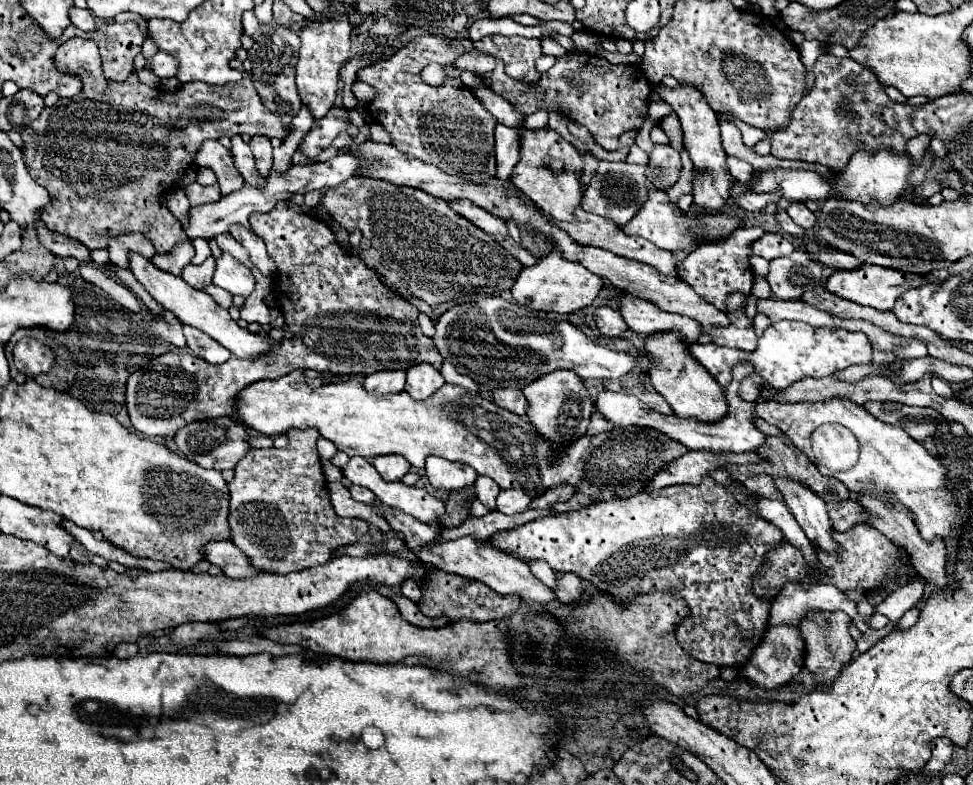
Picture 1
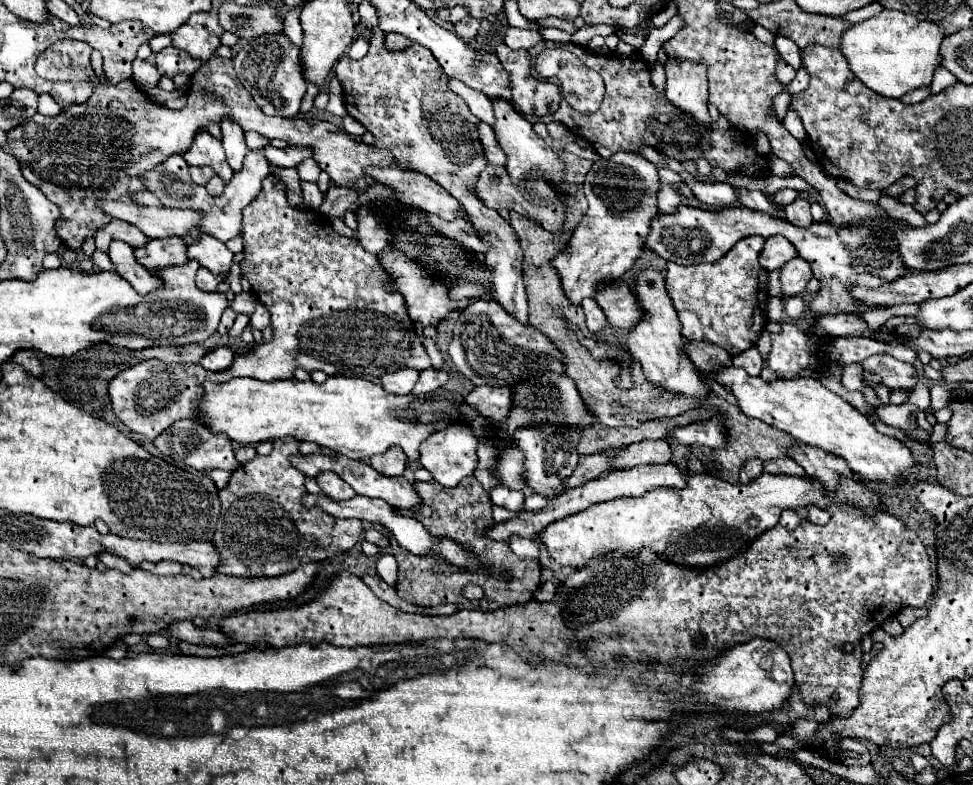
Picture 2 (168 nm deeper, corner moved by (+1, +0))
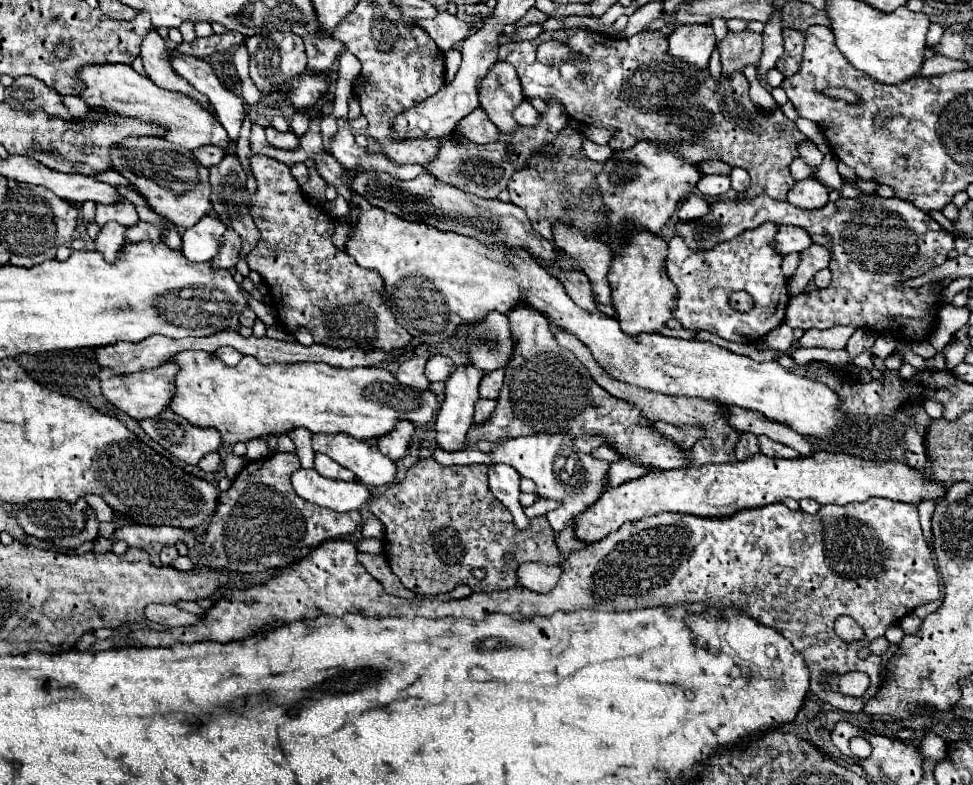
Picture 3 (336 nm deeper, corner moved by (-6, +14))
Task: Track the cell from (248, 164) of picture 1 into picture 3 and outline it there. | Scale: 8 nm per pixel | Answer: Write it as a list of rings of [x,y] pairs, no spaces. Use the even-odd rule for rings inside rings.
[[[175,49],[169,51],[169,61],[183,79],[187,79],[199,93],[207,95],[207,99],[213,103],[217,111],[217,119],[235,143],[239,139],[241,123],[245,119],[243,99],[219,79],[219,75],[207,61],[177,53]]]

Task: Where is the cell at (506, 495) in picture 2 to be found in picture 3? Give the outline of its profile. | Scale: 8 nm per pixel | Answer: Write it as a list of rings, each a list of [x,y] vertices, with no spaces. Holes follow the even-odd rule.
[[[491,465],[489,467],[489,489],[491,493],[511,511],[515,527],[529,529],[529,519],[523,513],[523,507],[519,503],[519,483],[521,475],[517,469],[511,469],[509,465]]]

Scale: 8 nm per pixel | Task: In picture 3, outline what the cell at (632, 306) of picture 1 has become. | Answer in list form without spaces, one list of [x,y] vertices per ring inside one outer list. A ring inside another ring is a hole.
[[[557,221],[553,225],[553,235],[555,235],[555,247],[563,249],[567,255],[579,261],[581,271],[593,283],[597,301],[601,305],[613,307],[611,283],[607,281],[607,273],[615,255],[609,249],[609,245],[601,243],[599,239],[585,237],[583,233],[579,233],[579,229],[571,229],[571,225],[563,221]]]

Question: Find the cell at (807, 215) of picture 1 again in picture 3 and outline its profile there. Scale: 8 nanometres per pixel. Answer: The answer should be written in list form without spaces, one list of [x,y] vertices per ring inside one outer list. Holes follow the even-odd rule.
[[[803,179],[787,193],[787,201],[799,209],[819,209],[829,201],[829,189],[817,179]]]

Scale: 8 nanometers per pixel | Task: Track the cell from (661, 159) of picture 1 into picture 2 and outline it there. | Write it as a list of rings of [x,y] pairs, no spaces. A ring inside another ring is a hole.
[[[660,185],[658,207],[660,207],[660,213],[666,213],[666,215],[674,215],[678,211],[680,195],[674,185]]]

